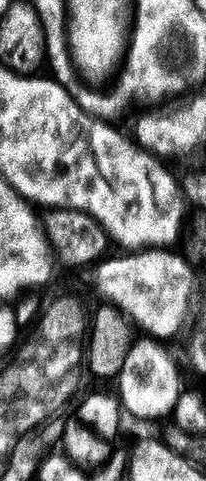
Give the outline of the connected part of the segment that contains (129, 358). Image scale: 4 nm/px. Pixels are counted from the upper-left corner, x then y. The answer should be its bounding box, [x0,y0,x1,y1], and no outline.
[116,336,184,418]

